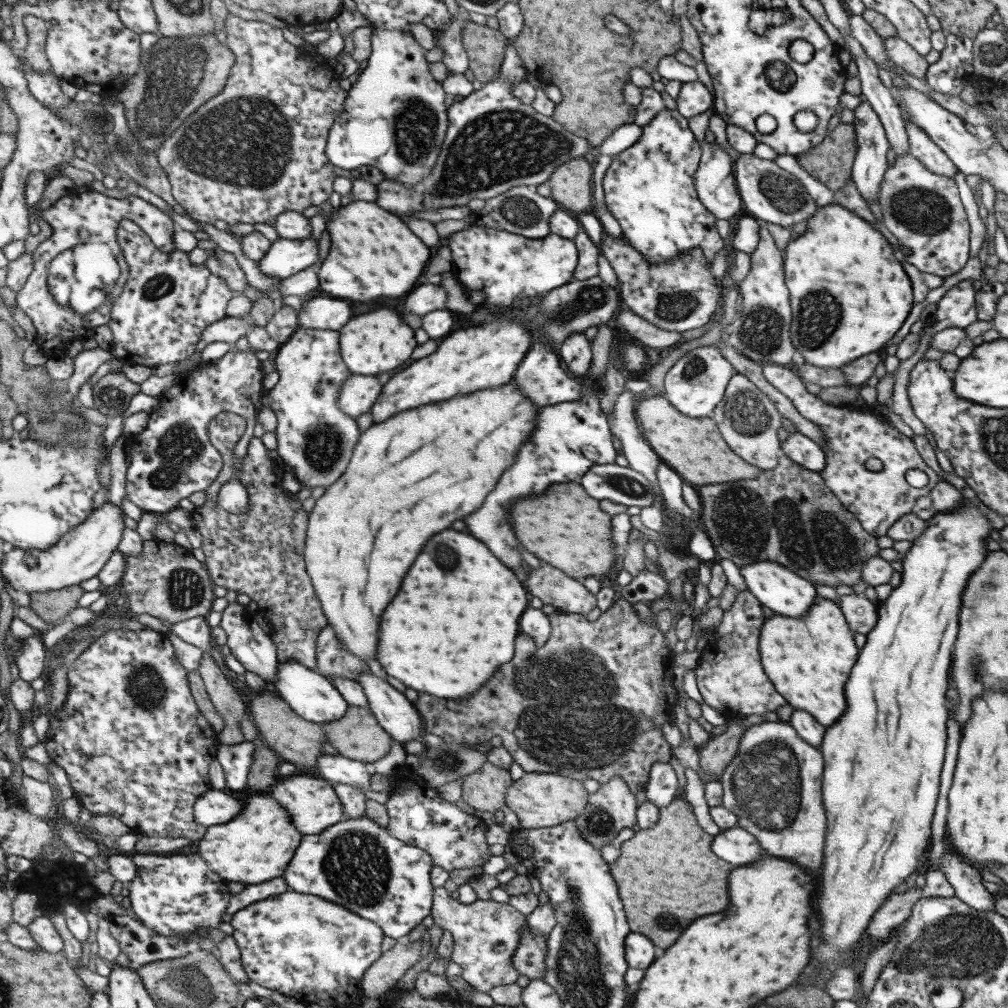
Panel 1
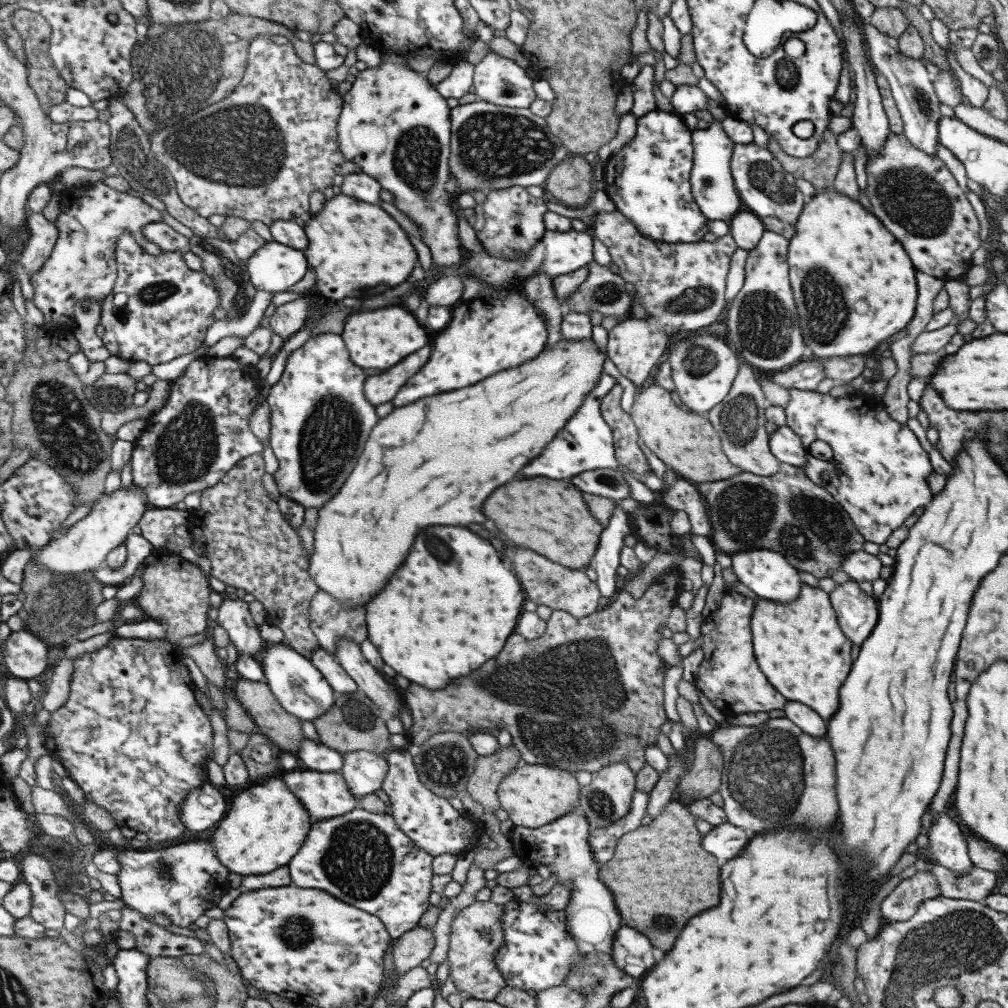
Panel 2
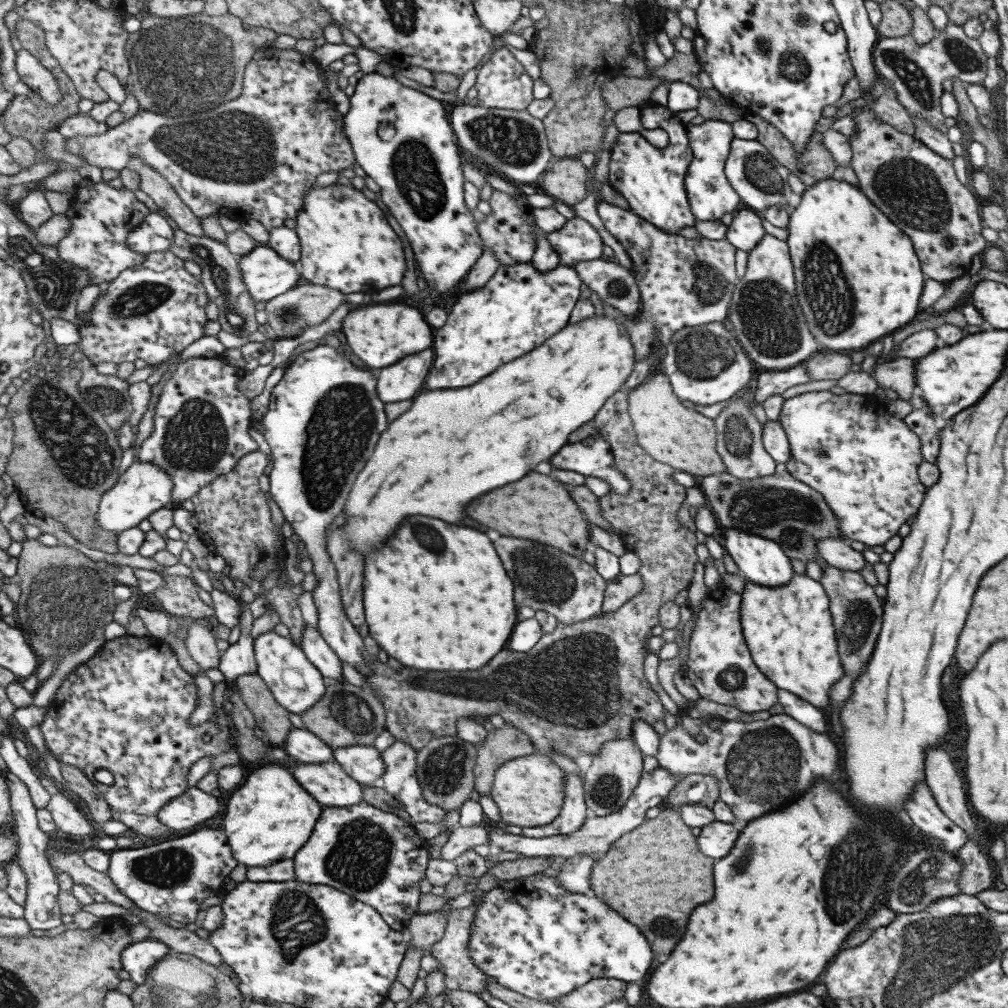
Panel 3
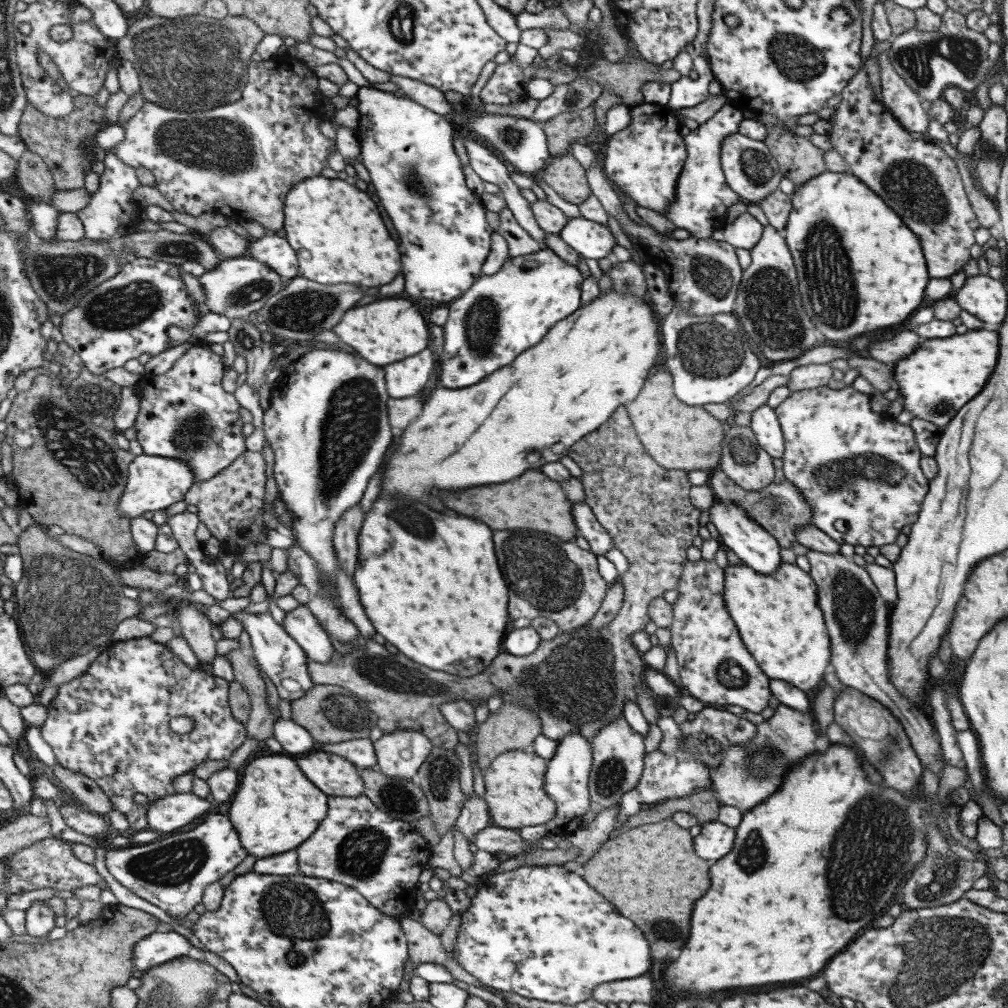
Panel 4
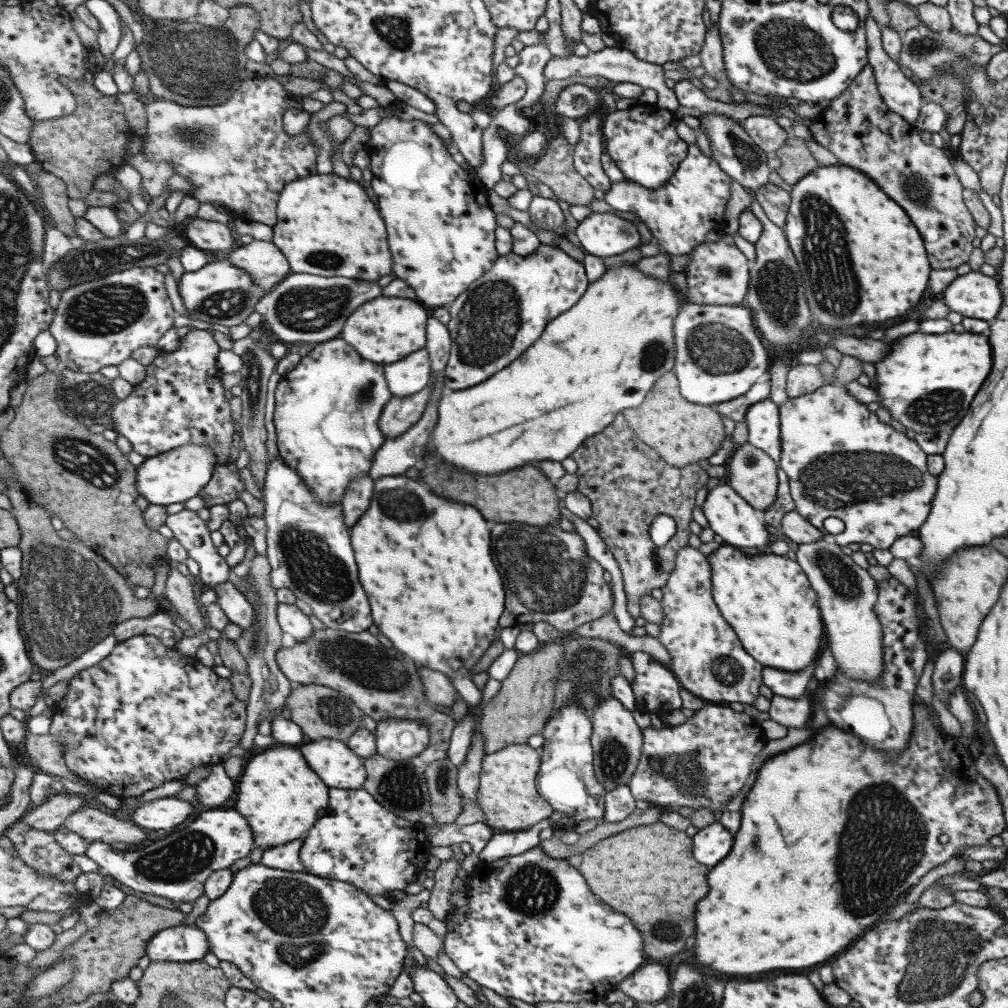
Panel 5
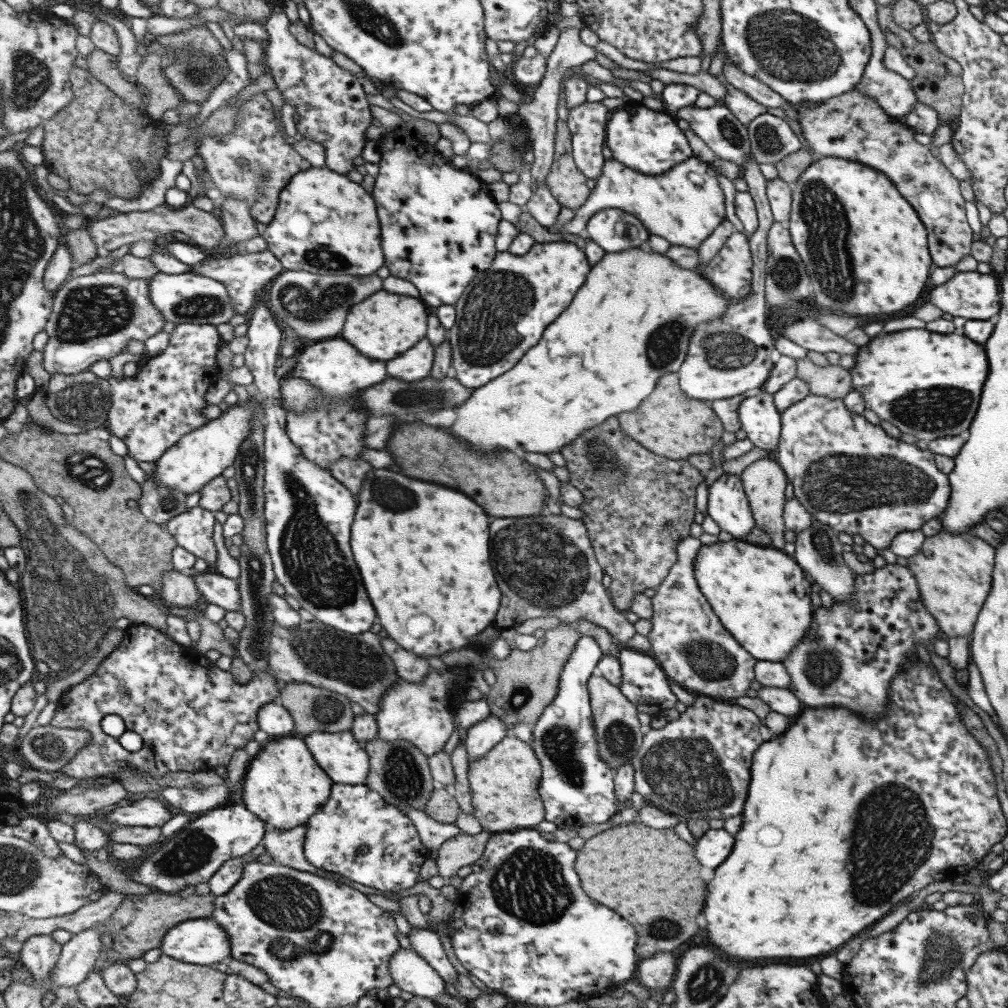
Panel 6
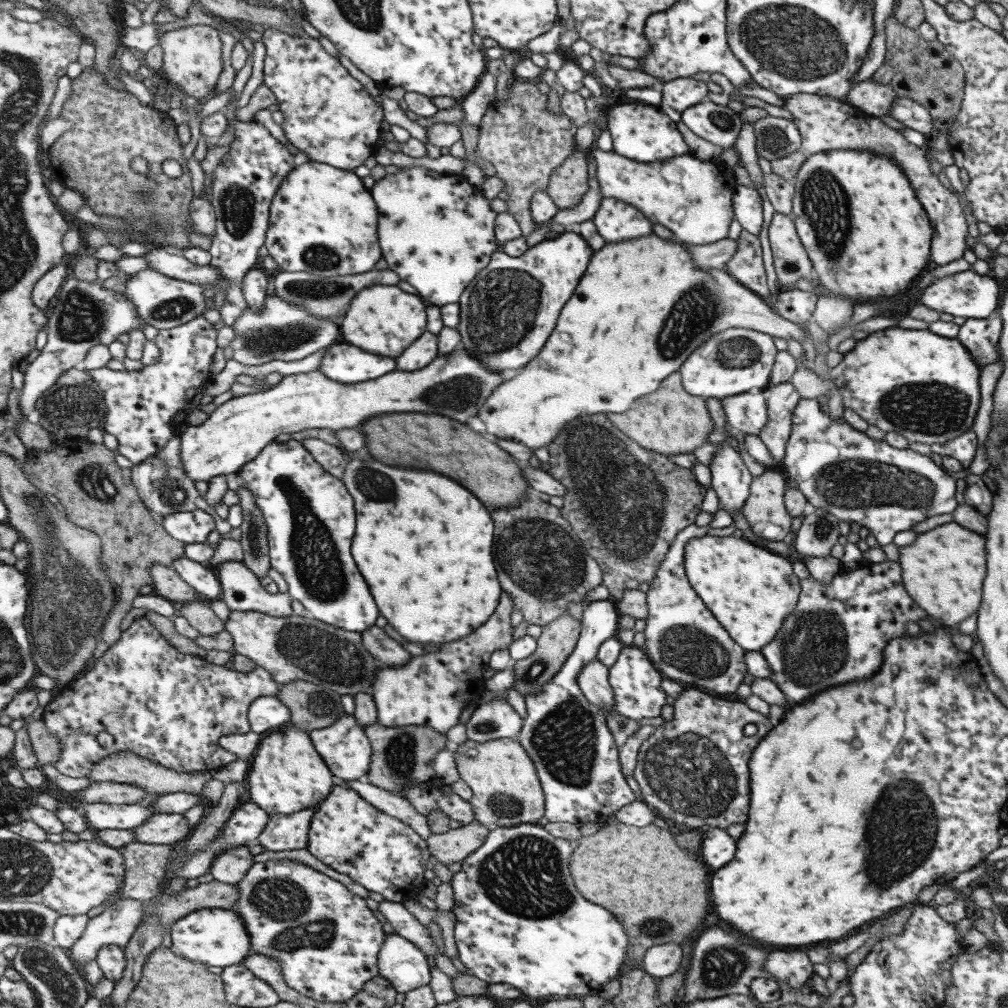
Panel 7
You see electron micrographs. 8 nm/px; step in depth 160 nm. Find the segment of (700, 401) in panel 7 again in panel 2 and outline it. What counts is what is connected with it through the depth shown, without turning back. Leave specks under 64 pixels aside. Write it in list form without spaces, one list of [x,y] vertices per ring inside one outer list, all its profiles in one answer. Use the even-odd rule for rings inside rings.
[[[649,382],[646,388],[641,387],[635,392],[628,415],[645,448],[679,478],[699,484],[706,481],[725,480],[741,472],[723,456],[723,450],[719,448],[717,432],[713,430],[707,417],[704,414],[692,413],[677,407],[669,397],[669,391],[657,384]]]

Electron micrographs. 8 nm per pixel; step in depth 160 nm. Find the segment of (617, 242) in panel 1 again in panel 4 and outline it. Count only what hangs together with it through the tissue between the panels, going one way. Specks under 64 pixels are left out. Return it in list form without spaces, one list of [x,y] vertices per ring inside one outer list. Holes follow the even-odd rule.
[[[591,159],[590,165],[584,171],[590,194],[602,204],[602,207],[611,214],[621,230],[638,248],[643,261],[659,266],[668,282],[668,291],[672,294],[673,305],[677,303],[690,315],[711,316],[717,313],[731,313],[741,278],[742,268],[738,263],[734,248],[723,241],[709,238],[672,238],[659,234],[647,224],[635,224],[625,214],[619,202],[619,197],[611,189],[609,180],[597,163]]]

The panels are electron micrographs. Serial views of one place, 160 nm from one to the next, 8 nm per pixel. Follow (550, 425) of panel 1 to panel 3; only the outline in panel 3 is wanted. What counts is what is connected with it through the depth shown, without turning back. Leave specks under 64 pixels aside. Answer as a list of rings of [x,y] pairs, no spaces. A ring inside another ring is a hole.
[[[599,433],[588,434],[579,443],[563,444],[551,458],[551,466],[600,478],[609,485],[611,492],[625,496],[629,492],[629,482],[615,469],[613,455],[609,443]]]

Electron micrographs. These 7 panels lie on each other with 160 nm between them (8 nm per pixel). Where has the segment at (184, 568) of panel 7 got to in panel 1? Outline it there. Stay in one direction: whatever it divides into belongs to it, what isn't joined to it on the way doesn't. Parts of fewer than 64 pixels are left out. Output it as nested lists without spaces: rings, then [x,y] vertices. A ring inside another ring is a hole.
[[[278,662],[276,669],[276,679],[269,688],[289,706],[293,713],[303,720],[321,725],[337,720],[346,711],[348,705],[336,691],[329,678],[295,662]]]

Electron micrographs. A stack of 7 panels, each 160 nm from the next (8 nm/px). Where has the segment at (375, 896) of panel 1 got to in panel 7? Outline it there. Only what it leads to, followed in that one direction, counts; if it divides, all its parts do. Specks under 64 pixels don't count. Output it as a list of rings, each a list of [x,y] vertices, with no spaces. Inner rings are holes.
[[[335,783],[331,792],[318,803],[316,811],[311,815],[307,838],[306,849],[311,856],[315,856],[325,866],[346,874],[367,891],[381,894],[384,900],[402,904],[404,901],[414,900],[416,896],[426,891],[428,883],[423,876],[426,874],[425,864],[430,856],[426,841],[408,824],[387,816],[363,800],[345,783]]]

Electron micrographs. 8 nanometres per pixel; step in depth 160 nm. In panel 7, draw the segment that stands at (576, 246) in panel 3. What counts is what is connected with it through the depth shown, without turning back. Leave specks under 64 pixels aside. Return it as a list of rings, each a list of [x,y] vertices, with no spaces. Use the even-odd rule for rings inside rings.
[[[601,199],[599,208],[591,218],[591,224],[595,225],[598,235],[607,243],[619,243],[623,239],[633,239],[641,235],[651,233],[652,224],[641,216],[641,211],[637,207],[624,203],[617,199]]]

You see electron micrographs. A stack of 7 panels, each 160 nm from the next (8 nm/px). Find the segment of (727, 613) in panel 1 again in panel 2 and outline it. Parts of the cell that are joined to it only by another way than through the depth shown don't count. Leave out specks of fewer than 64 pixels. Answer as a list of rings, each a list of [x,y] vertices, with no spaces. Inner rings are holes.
[[[735,591],[722,596],[719,607],[703,618],[700,625],[700,649],[703,658],[698,665],[694,684],[705,698],[725,717],[747,712],[781,710],[785,698],[769,684],[759,670],[752,653],[750,616],[754,601]]]

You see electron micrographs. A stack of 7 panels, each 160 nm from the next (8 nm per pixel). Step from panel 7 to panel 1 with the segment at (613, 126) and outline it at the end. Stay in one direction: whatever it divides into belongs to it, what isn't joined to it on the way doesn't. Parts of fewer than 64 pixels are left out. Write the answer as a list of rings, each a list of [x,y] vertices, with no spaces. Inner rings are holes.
[[[664,108],[663,110],[660,110],[655,116],[653,116],[647,125],[641,127],[641,130],[641,136],[639,136],[635,144],[632,144],[629,148],[622,150],[619,154],[612,157],[610,165],[603,175],[603,179],[601,180],[603,200],[607,210],[609,210],[611,216],[619,224],[623,239],[625,239],[635,251],[640,252],[647,262],[658,265],[659,263],[664,263],[665,261],[672,259],[675,255],[679,255],[681,251],[688,251],[689,249],[697,247],[701,248],[709,264],[713,259],[713,255],[723,250],[723,241],[719,236],[719,233],[716,231],[716,219],[710,212],[705,210],[705,207],[701,204],[701,201],[696,195],[696,190],[694,189],[693,175],[700,159],[699,142],[697,142],[694,134],[689,130],[687,119],[683,118],[683,116],[681,116],[675,109],[670,110]]]

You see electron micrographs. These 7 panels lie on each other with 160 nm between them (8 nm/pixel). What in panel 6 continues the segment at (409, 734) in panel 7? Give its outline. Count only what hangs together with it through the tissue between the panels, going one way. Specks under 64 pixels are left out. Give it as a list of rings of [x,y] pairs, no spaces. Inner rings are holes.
[[[375,736],[362,745],[368,756],[368,773],[363,784],[377,792],[391,806],[402,810],[405,807],[424,810],[434,786],[427,757],[409,741],[403,739],[387,743]]]

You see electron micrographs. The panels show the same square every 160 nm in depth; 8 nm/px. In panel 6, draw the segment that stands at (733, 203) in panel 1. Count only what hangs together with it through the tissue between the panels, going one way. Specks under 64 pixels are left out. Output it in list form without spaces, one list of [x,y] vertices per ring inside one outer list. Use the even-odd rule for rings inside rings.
[[[691,156],[679,164],[673,165],[660,175],[646,175],[620,162],[609,159],[602,164],[600,175],[595,180],[594,188],[585,202],[573,210],[574,216],[563,224],[564,232],[569,234],[584,233],[585,223],[594,212],[604,208],[616,208],[632,213],[647,230],[648,234],[656,234],[665,238],[671,245],[697,249],[699,244],[717,228],[725,219],[723,192],[715,180],[715,186],[703,186],[705,174],[704,161]]]

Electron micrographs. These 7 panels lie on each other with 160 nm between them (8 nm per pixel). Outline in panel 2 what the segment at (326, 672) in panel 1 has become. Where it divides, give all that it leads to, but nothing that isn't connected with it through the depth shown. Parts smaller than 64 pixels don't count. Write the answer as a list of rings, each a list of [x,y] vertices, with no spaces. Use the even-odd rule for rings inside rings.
[[[319,589],[309,601],[308,625],[318,646],[333,656],[339,639],[359,644],[367,638],[364,609],[342,607],[337,599]]]

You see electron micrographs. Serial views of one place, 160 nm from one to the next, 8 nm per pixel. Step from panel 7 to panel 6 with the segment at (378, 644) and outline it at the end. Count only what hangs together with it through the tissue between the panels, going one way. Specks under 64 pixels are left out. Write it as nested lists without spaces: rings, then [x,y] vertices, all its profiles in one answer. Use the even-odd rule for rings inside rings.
[[[380,638],[380,645],[381,651],[391,659],[394,672],[399,678],[417,684],[428,675],[431,667],[425,658],[403,650],[401,646],[393,644],[393,640],[389,638]]]

